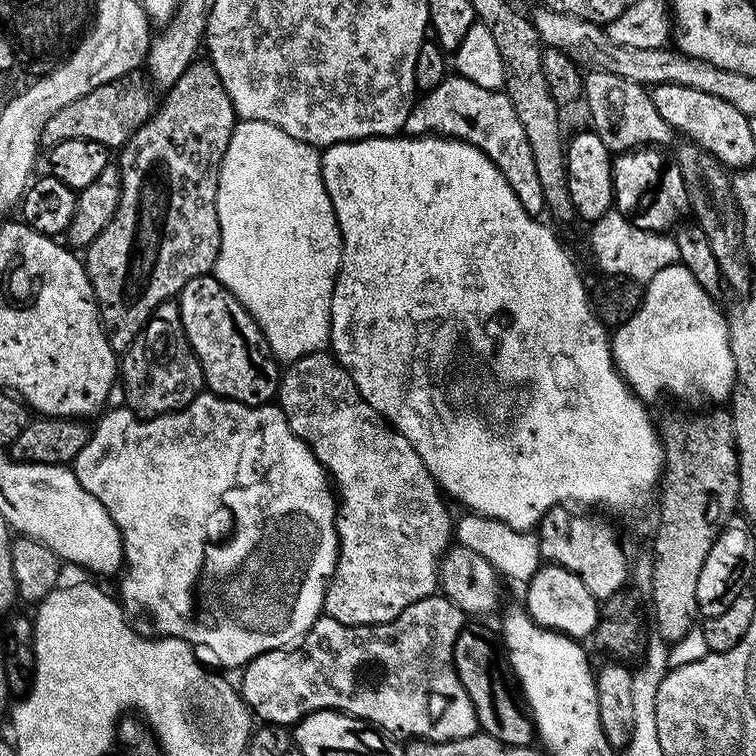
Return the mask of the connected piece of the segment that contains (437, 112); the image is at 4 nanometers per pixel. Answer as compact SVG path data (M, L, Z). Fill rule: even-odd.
M455 74L449 75L434 90L423 93L413 103L412 113L406 118L403 131L413 136L446 136L465 140L482 150L499 168L500 173L508 179L508 185L522 202L522 206L530 215L539 217L546 205L542 198L542 182L538 178L538 166L534 166L534 150L530 150L530 142L526 138L526 130L522 130L522 122L518 122L518 114L510 102L507 91L478 86L466 78Z

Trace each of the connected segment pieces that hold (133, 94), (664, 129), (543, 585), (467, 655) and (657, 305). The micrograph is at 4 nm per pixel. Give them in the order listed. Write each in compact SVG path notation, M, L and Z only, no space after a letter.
M136 74L119 76L117 80L106 82L98 86L98 90L90 90L90 94L62 106L62 110L58 110L58 114L54 114L50 122L46 122L44 131L38 137L39 143L51 150L58 142L66 142L70 138L86 138L110 150L123 148L129 138L151 118L154 111L153 89L141 80Z
M588 70L583 73L583 99L588 99L588 116L592 119L591 131L606 142L609 152L619 154L631 152L641 146L664 146L674 129L668 125L666 118L658 114L649 89L643 84L618 78L609 72Z
M544 562L526 584L526 590L528 593L525 594L522 604L529 618L538 626L579 641L583 641L584 636L591 637L595 633L596 624L600 620L601 605L594 598L594 594L586 590L586 582L582 582L578 574L566 570L560 564Z
M465 626L454 642L452 661L466 694L470 694L479 731L510 746L523 748L531 745L534 740L532 713L528 710L528 704L497 637L495 640L488 632L475 632L472 626Z
M674 263L666 266L662 270L658 270L658 274L651 276L643 285L640 304L636 307L636 311L629 316L625 324L619 325L611 333L610 343L612 345L612 362L619 372L621 380L631 388L633 394L642 402L648 400L656 400L660 396L660 392L669 392L672 396L677 396L680 400L712 400L708 402L724 402L732 395L732 387L736 385L736 375L734 374L734 358L730 355L730 338L728 337L728 327L724 321L724 313L721 305L716 305L717 301L707 293L706 290L698 284L698 281L691 274L690 270L682 263Z

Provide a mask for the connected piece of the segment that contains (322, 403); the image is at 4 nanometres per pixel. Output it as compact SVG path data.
M324 350L311 352L309 356L303 356L291 361L283 369L280 377L278 407L284 411L284 417L290 426L290 430L294 430L294 434L298 438L302 438L307 442L310 450L318 458L321 466L323 466L324 471L328 473L338 497L336 505L336 533L340 539L340 553L336 559L334 574L329 579L328 586L324 590L323 615L349 626L385 624L394 618L398 618L398 614L402 614L402 610L406 610L406 606L414 606L414 602L433 595L437 591L440 579L440 560L444 557L444 553L448 551L454 540L454 516L448 513L448 508L444 505L445 497L442 495L436 479L430 474L430 470L426 470L426 466L422 462L422 458L418 458L414 446L410 446L407 438L402 433L396 431L391 424L385 422L378 414L378 410L374 410L374 406L370 406L370 402L366 402L362 398L362 394L358 394L358 390L354 386L348 371L338 363L335 356Z

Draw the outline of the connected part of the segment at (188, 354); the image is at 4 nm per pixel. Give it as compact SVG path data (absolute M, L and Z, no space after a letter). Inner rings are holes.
M175 299L162 302L153 310L138 338L123 353L118 376L122 384L124 380L123 403L141 418L178 412L205 391L202 366L186 338L180 305Z

